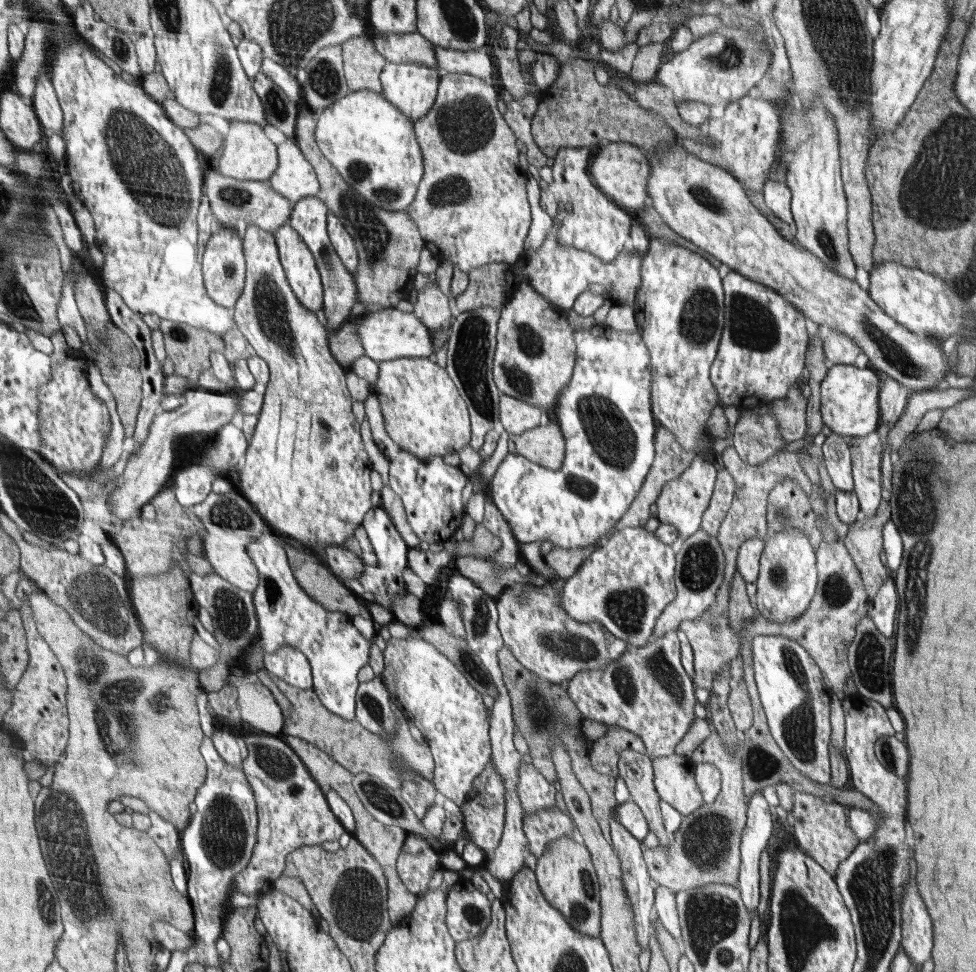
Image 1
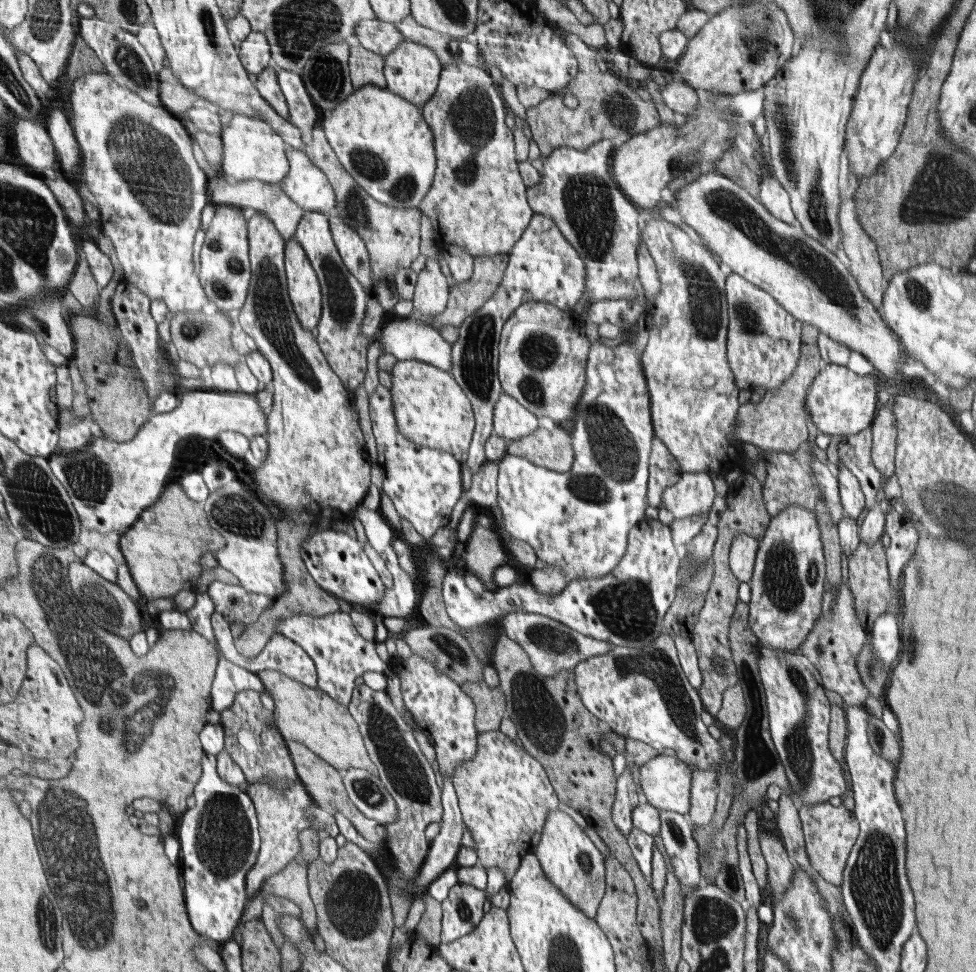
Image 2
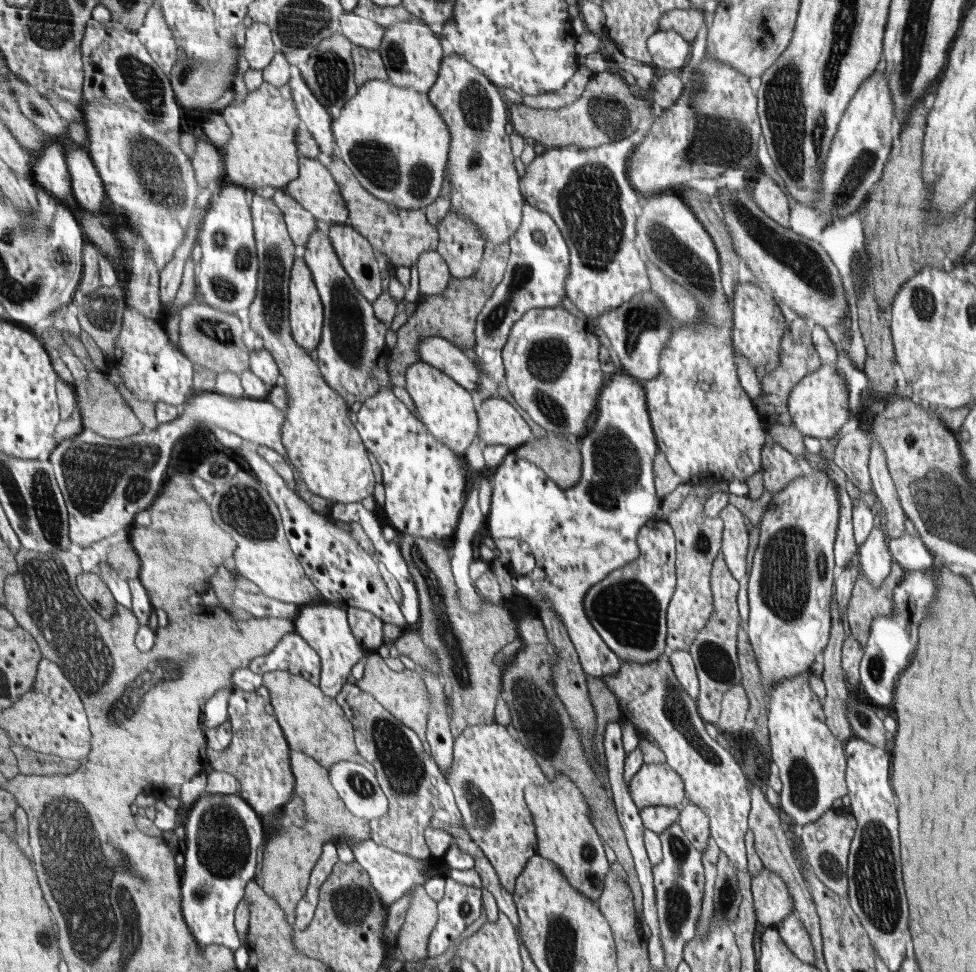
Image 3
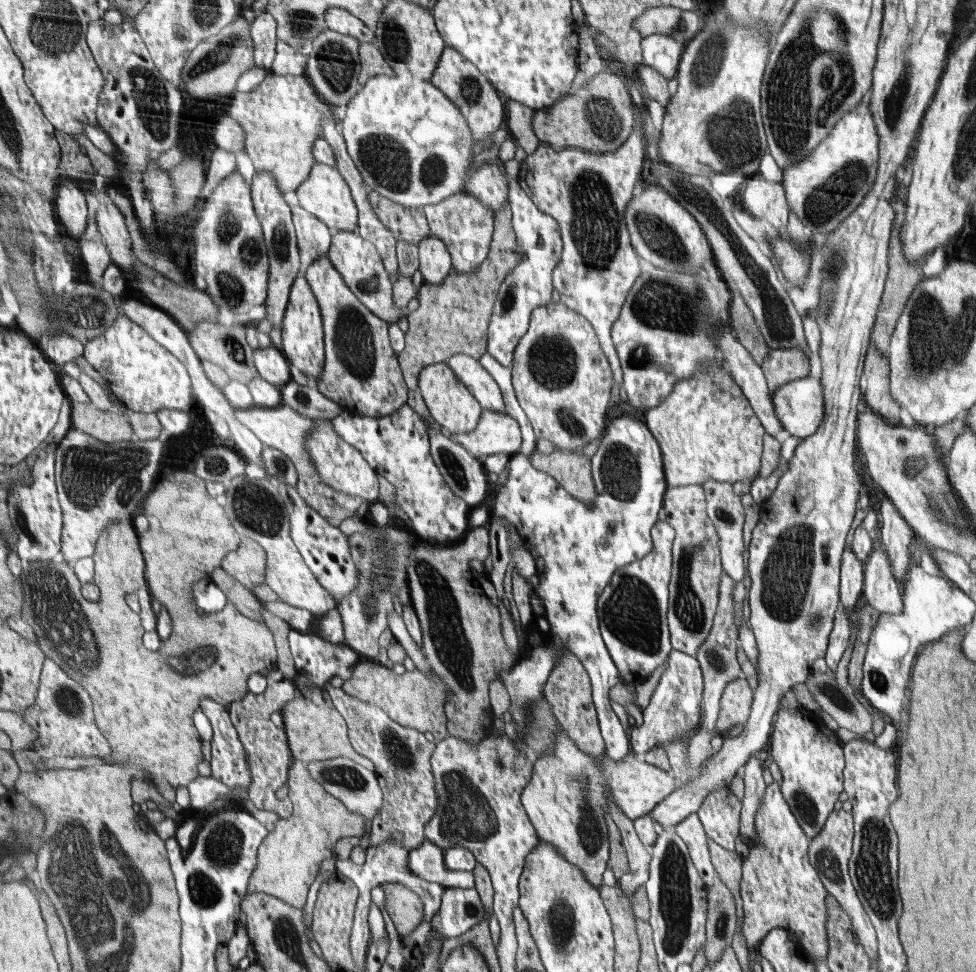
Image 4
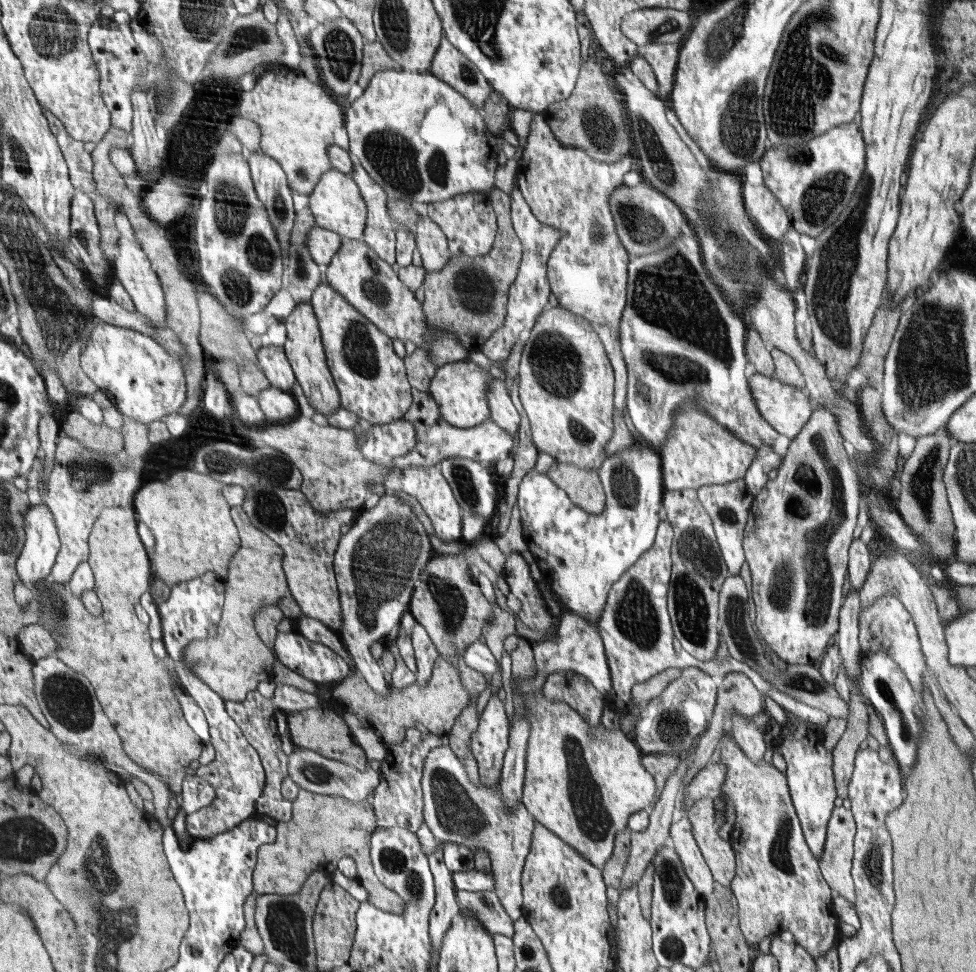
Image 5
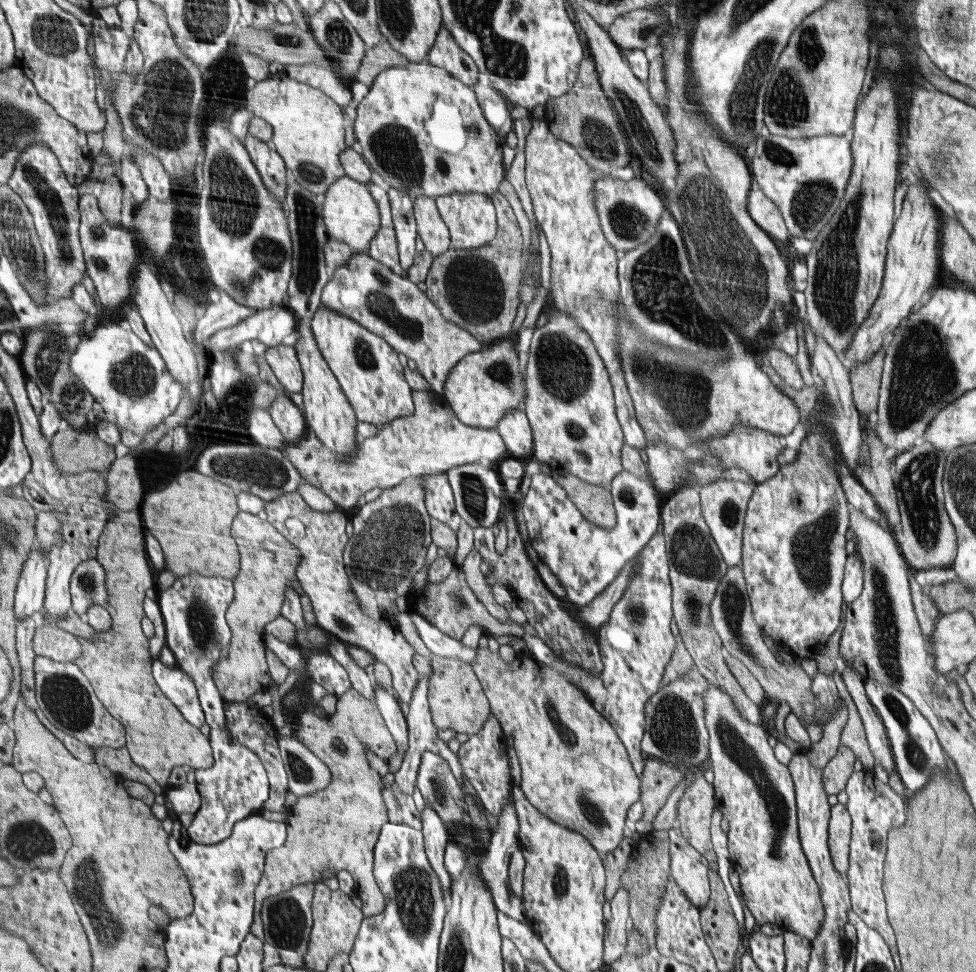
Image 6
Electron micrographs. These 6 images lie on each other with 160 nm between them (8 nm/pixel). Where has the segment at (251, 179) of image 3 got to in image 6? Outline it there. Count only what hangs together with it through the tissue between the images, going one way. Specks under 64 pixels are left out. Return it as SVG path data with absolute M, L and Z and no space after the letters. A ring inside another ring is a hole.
M284 72L271 73L268 78L257 81L252 89L245 94L246 105L254 117L265 120L274 131L270 143L289 167L294 181L314 195L325 195L330 185L346 176L341 163L341 154L346 150L344 128L342 128L342 110L333 98L318 87L293 79Z

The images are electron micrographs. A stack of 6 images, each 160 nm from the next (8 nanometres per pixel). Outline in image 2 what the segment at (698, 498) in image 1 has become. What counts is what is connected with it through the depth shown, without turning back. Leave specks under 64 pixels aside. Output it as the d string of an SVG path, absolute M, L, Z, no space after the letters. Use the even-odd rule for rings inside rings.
M683 472L676 485L666 488L660 507L672 512L675 519L690 518L709 512L716 496L708 472Z

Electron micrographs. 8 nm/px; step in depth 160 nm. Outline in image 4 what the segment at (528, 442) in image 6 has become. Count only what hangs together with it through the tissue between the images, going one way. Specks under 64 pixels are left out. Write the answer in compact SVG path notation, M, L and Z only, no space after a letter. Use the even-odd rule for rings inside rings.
M458 353L448 357L445 363L452 367L457 378L465 383L477 397L484 410L506 414L504 394L496 379L482 366L479 359L469 354Z

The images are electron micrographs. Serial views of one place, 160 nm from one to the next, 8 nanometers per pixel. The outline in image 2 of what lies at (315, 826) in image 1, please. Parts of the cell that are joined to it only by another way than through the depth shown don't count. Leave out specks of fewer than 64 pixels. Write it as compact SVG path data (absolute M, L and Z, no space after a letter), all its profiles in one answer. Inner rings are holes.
M298 778L288 781L285 789L278 789L264 781L245 785L243 787L246 794L254 799L254 806L258 812L258 818L261 821L262 848L256 858L256 864L249 870L249 876L246 881L246 891L249 892L250 901L261 891L262 885L273 874L280 872L301 852L300 834L304 829L312 829L311 822L306 817L306 808L312 806L313 798L309 791Z

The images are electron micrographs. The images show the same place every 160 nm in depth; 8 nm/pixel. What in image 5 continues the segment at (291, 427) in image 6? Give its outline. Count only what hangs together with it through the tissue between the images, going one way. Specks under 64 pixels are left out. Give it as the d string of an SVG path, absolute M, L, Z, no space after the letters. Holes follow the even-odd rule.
M268 387L257 399L268 423L287 423L300 414L293 395L276 387Z

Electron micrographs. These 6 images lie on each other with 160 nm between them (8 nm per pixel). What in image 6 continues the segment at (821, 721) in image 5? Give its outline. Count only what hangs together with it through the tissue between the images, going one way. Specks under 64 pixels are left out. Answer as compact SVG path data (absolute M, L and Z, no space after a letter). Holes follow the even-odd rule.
M657 531L648 545L639 552L641 564L633 574L632 585L614 605L609 621L598 633L599 653L603 671L598 676L576 673L572 663L560 659L538 636L524 634L526 651L539 662L556 669L565 679L576 685L592 705L613 725L628 748L630 762L639 775L644 773L644 758L640 740L645 736L645 706L658 693L665 678L665 668L676 653L676 640L670 632L672 626L672 588L668 580L668 556L665 534Z

